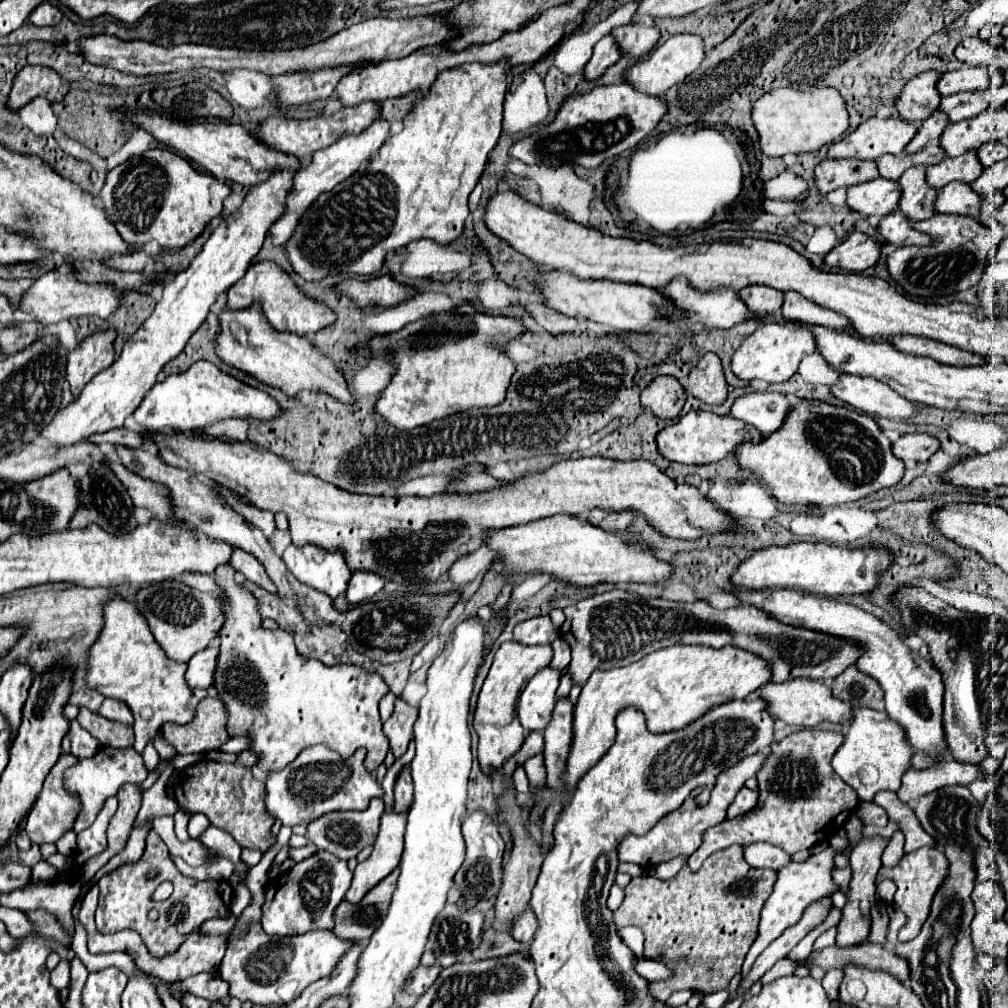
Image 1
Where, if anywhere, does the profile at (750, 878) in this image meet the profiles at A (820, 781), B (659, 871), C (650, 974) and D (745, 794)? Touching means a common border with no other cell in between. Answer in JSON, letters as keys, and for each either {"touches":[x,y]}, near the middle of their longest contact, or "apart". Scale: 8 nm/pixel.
{"A":{"touches":[711,854]},"B":{"touches":[666,879]},"C":{"touches":[666,965]},"D":"apart"}

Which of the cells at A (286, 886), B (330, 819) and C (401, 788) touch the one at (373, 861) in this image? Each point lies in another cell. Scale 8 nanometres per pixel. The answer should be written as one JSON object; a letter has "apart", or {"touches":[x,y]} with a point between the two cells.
{"A":{"touches":[350,884]},"B":{"touches":[379,827]},"C":{"touches":[400,811]}}

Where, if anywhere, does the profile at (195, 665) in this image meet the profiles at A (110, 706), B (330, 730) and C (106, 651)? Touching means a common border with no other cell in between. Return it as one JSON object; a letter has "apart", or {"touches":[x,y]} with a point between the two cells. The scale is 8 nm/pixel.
{"A":"apart","B":{"touches":[216,661]},"C":{"touches":[185,678]}}

